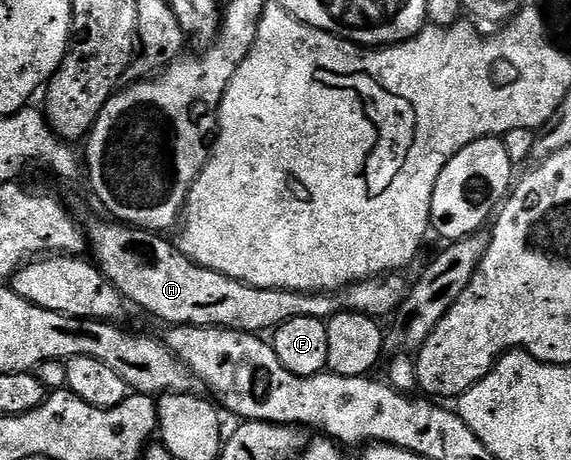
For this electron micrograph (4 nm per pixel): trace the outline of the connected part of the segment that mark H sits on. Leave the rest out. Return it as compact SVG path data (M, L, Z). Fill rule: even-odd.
M105 218L94 219L85 224L84 234L88 240L88 251L92 256L102 276L122 294L127 304L135 303L142 311L155 315L165 325L175 327L224 327L231 331L249 331L251 333L273 332L280 325L292 321L296 317L312 317L329 321L333 315L341 311L351 311L371 317L393 316L398 306L406 300L408 283L405 283L398 273L374 275L360 283L351 283L341 291L330 293L309 293L307 291L281 291L280 289L260 289L247 283L236 281L224 273L216 273L207 267L192 262L184 252L178 250L173 242L161 239L161 234L151 233L146 229L131 227L117 221L107 221Z

